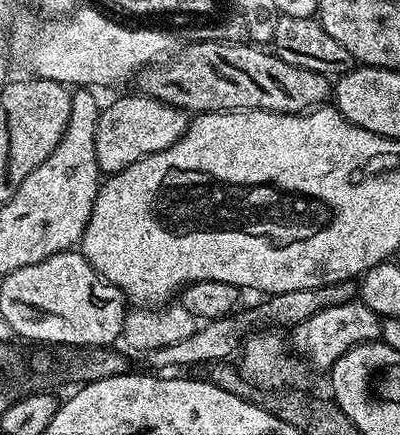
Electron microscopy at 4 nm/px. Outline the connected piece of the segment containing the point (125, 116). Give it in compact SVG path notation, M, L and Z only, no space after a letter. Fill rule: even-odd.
M120 98L113 106L105 105L100 111L96 129L96 155L105 175L122 173L128 166L151 154L168 150L187 133L190 118L177 106L168 106L156 98Z

